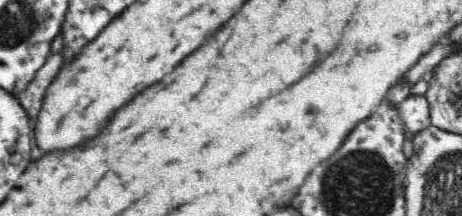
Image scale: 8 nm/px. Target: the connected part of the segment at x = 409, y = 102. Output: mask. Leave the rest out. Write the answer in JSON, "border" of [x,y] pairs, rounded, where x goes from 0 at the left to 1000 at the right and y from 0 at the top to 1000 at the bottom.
{"border":[[[885,440],[864,477],[861,523],[874,574],[874,597],[890,616],[916,611],[935,579],[931,481],[922,440]]]}

